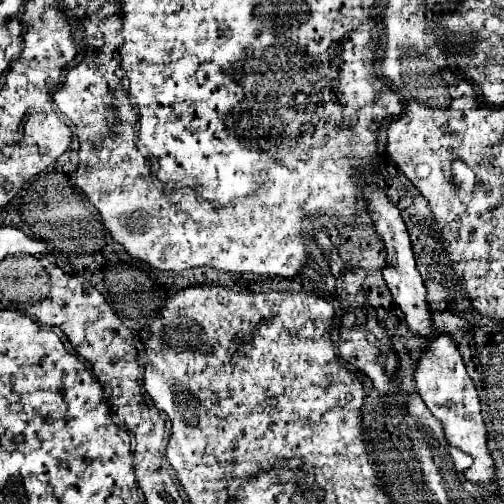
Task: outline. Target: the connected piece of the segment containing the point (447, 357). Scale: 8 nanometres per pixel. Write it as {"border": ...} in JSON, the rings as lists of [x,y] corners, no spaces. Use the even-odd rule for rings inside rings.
{"border":[[[439,332],[435,338],[429,338],[429,342],[423,346],[421,356],[415,364],[415,382],[417,382],[417,392],[421,394],[423,402],[431,410],[431,414],[437,420],[441,420],[447,442],[473,458],[473,466],[465,472],[467,480],[481,482],[481,484],[489,486],[491,494],[499,494],[499,488],[493,484],[493,480],[495,480],[493,460],[491,460],[491,456],[487,452],[487,444],[485,444],[487,432],[485,432],[485,422],[481,416],[479,396],[477,396],[473,380],[467,374],[467,368],[463,364],[463,358],[461,358],[451,334]]]}

